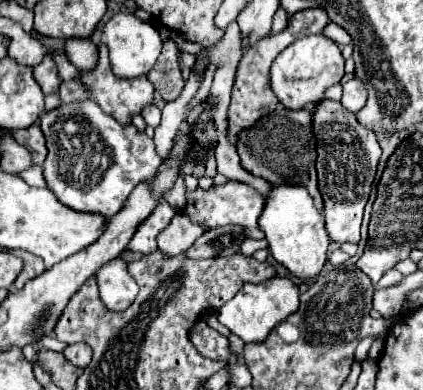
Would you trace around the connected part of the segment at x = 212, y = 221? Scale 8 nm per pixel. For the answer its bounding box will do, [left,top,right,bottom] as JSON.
[184,181,266,239]

